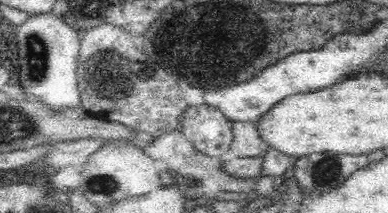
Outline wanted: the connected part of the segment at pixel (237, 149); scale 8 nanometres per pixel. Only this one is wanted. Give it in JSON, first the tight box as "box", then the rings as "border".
{"box":[230,121,270,158],"border":[[[251,121],[231,122],[233,131],[232,148],[230,152],[236,158],[261,158],[265,157],[270,148],[257,135],[256,128]]]}

